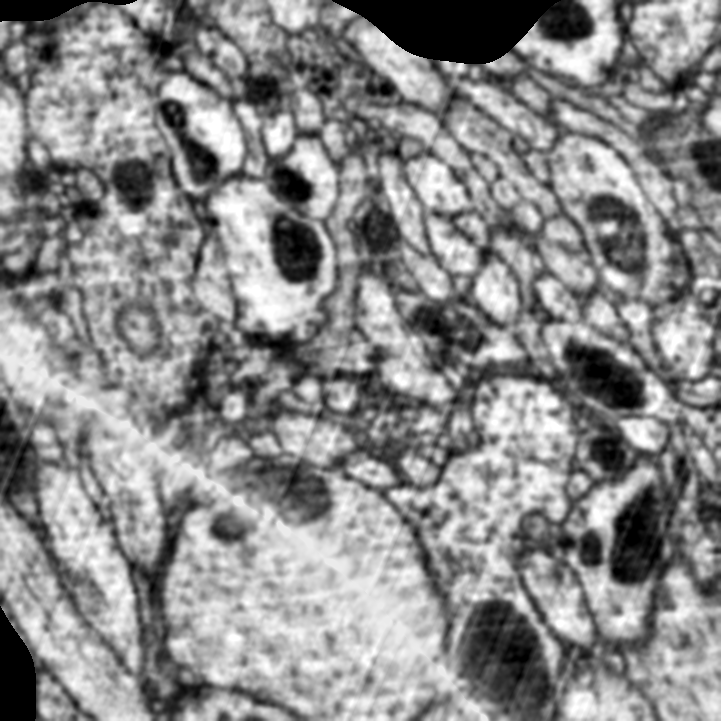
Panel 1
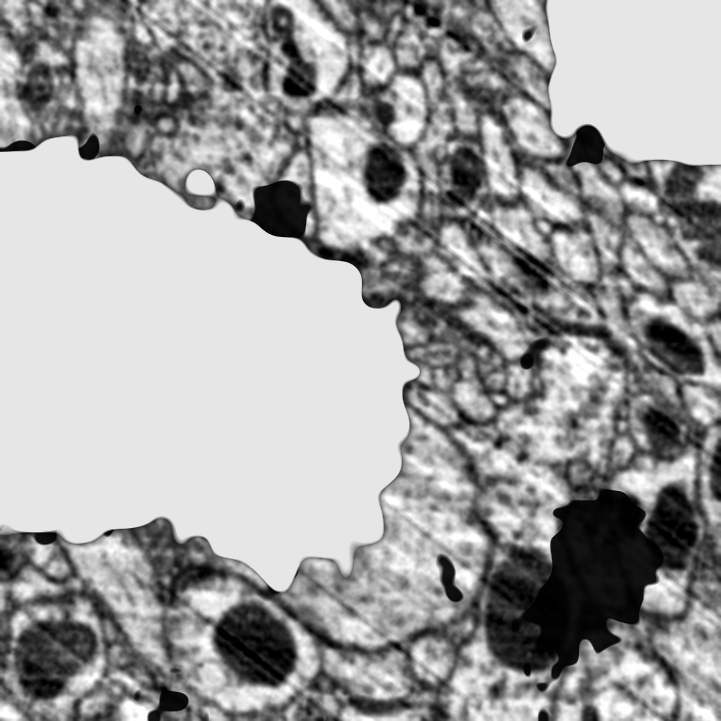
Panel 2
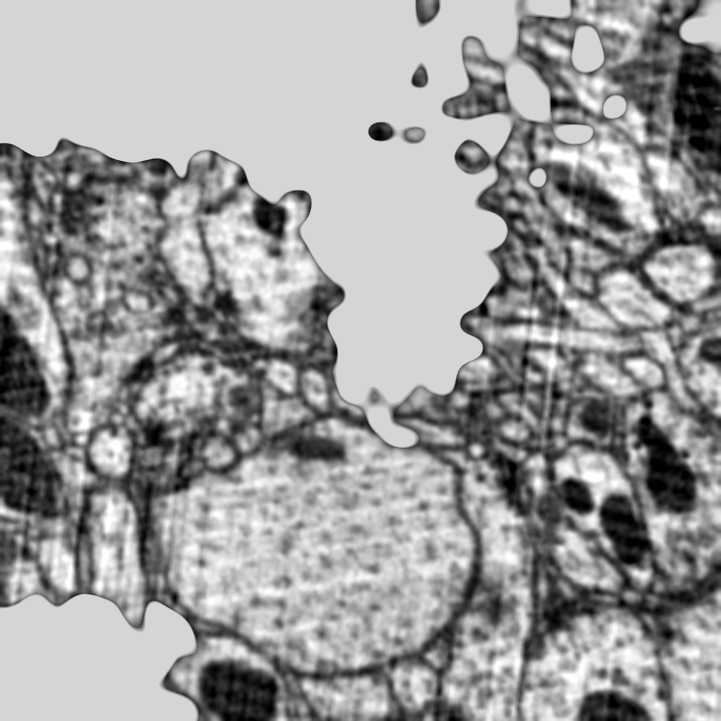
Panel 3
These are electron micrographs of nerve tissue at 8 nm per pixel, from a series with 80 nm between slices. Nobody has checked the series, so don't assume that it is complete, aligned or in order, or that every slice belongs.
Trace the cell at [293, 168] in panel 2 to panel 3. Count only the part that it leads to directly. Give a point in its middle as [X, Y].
[182, 246]

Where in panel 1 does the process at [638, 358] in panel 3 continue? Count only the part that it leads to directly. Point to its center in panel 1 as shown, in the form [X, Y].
[649, 433]

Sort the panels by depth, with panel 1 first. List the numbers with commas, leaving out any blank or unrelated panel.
1, 2, 3

